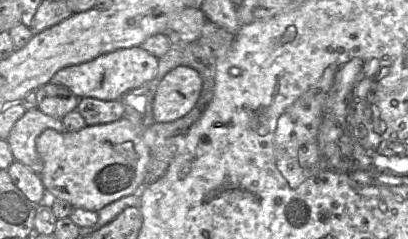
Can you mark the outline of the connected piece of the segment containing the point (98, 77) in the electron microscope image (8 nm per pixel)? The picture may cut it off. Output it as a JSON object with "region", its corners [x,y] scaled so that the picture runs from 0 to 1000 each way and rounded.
{"region":[[[346,192],[289,205],[228,251],[164,276],[145,293],[123,339],[162,360],[194,410],[225,406],[255,423],[289,418],[319,372],[348,360],[382,310],[390,247]]]}

